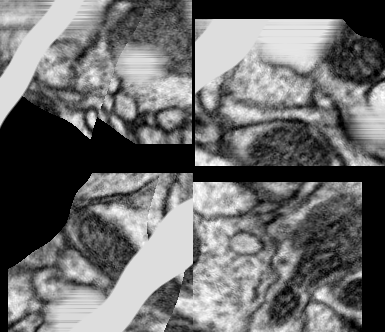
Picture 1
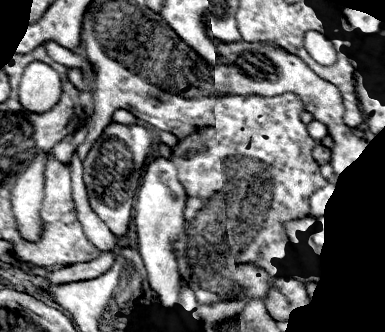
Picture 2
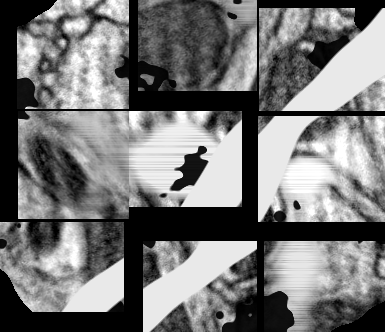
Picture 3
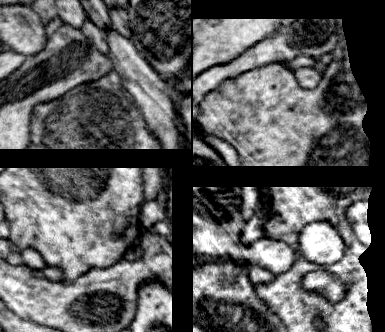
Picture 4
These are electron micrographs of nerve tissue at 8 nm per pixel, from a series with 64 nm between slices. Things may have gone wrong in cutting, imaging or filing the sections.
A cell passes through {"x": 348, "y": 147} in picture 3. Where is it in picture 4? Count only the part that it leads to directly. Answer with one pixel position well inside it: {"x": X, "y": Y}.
{"x": 167, "y": 18}

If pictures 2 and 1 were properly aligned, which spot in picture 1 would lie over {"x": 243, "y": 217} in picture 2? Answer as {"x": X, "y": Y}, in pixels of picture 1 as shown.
{"x": 157, "y": 34}

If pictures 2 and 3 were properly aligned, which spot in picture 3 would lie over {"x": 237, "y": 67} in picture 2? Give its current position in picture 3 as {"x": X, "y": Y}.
{"x": 86, "y": 187}

